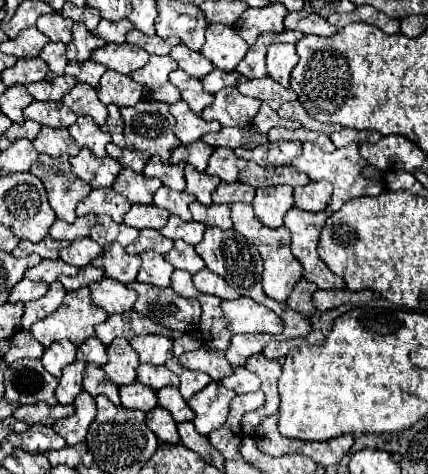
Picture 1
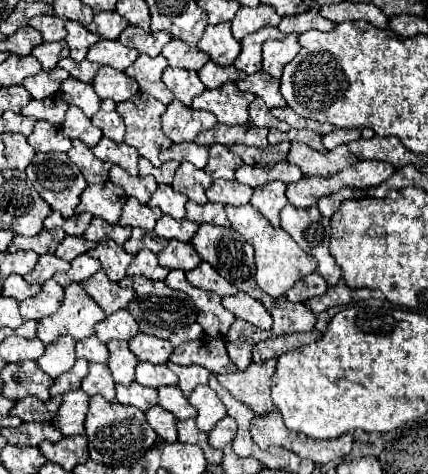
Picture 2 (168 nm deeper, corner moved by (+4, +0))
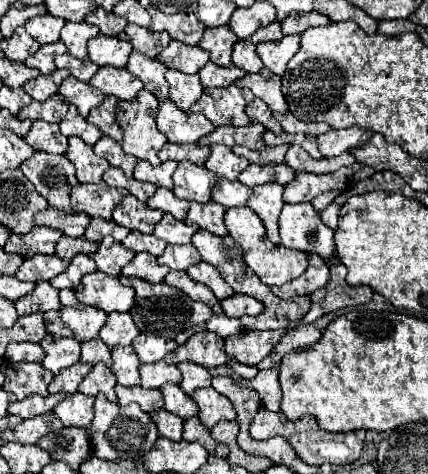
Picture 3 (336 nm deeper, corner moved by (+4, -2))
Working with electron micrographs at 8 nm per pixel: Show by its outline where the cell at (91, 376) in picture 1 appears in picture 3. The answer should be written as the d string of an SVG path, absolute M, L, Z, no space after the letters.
M96 364L96 366L92 366L90 374L80 382L78 392L88 394L88 396L104 394L110 402L116 402L114 386L116 386L116 378L114 378L114 374L110 372L110 368L104 366L104 364Z

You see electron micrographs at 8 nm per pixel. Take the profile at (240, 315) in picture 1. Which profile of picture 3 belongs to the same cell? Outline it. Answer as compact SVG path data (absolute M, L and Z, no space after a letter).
M234 294L230 298L222 298L220 306L228 318L240 318L240 316L258 316L264 310L264 304L252 296Z

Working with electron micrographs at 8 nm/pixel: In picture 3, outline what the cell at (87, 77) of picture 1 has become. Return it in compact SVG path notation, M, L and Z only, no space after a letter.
M68 54L58 56L58 58L56 58L56 66L70 70L70 74L72 74L74 78L78 78L80 82L88 82L88 80L96 74L96 70L98 70L98 66L96 66L90 58L86 58L86 60L76 60L76 58L70 58Z

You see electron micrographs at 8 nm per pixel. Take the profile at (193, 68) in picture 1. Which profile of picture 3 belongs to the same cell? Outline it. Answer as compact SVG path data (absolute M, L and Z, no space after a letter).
M172 40L160 54L158 60L172 68L172 70L180 70L186 74L194 74L198 72L206 62L208 62L208 52L202 50L200 46L186 46L178 40Z

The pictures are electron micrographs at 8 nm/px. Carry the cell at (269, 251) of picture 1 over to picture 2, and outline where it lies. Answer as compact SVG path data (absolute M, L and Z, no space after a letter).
M244 204L244 206L226 206L226 216L232 224L232 228L236 232L240 232L246 242L254 248L254 264L256 264L256 284L270 296L280 298L286 294L286 290L290 290L290 286L294 286L294 282L302 280L304 276L312 274L316 270L316 262L314 256L306 254L286 232L272 228L266 218L252 206L252 204Z

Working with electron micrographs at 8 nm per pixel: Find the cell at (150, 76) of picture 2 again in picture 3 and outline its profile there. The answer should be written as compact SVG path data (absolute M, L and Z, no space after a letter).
M134 50L130 54L126 70L130 74L134 74L136 78L140 78L142 84L144 84L144 90L152 92L158 100L168 98L168 84L166 84L166 78L164 78L164 72L168 68L162 62L158 62L156 58L150 60L150 58L146 58L146 56L142 56L140 52Z

